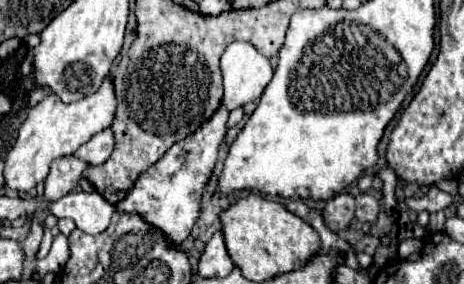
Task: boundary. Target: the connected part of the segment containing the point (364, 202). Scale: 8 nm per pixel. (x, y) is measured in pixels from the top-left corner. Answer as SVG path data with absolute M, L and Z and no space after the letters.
M370 193L356 195L356 217L360 221L374 221L378 217L378 199Z

